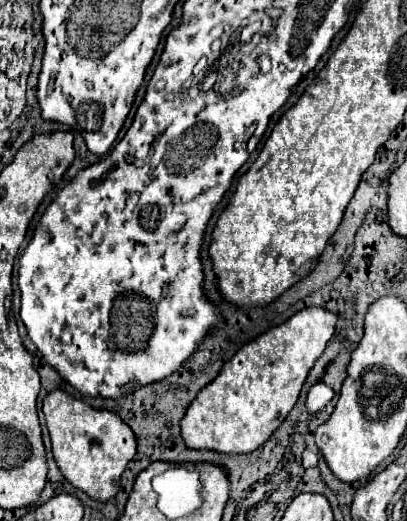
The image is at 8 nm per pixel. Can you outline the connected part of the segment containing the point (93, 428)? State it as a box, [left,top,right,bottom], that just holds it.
[43,390,137,500]

